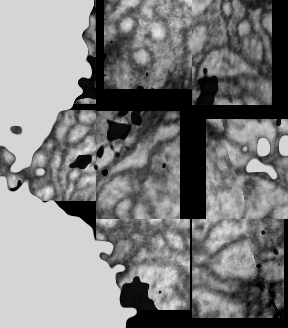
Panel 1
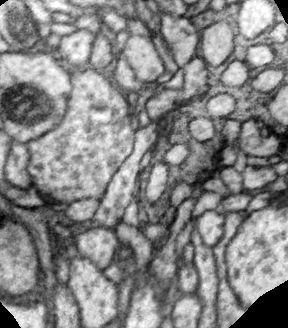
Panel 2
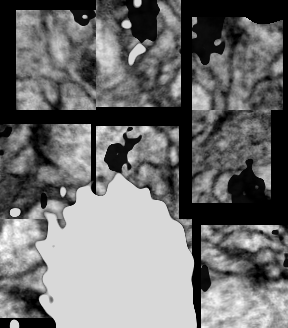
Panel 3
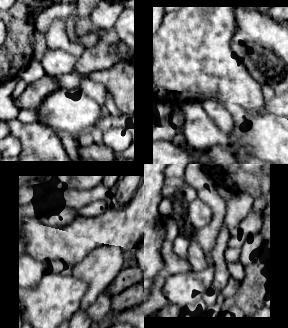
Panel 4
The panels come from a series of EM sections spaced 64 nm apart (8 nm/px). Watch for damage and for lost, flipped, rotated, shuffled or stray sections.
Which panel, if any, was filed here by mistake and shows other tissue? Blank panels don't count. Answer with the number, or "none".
none

